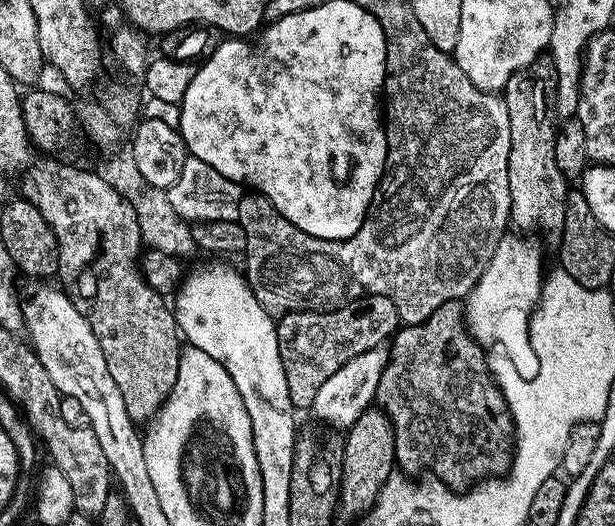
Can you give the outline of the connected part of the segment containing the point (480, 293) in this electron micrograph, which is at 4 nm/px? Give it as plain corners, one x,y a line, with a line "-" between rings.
518,232
503,234
492,260
488,260
488,268
466,295
464,305
470,335
483,348
501,350
524,377
535,378
540,360
532,337
532,315
542,297
544,270
542,274
542,250
530,238

